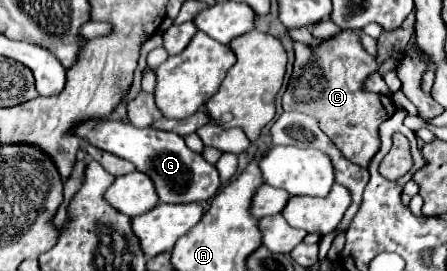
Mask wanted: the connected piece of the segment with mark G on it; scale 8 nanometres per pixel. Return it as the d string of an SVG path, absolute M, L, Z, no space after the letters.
M85 119L77 123L77 137L85 143L117 155L125 161L131 161L137 171L153 179L155 191L163 203L201 203L211 199L221 183L215 165L207 163L199 153L193 153L185 147L181 135L159 129L137 129L131 123L107 121L107 119Z

